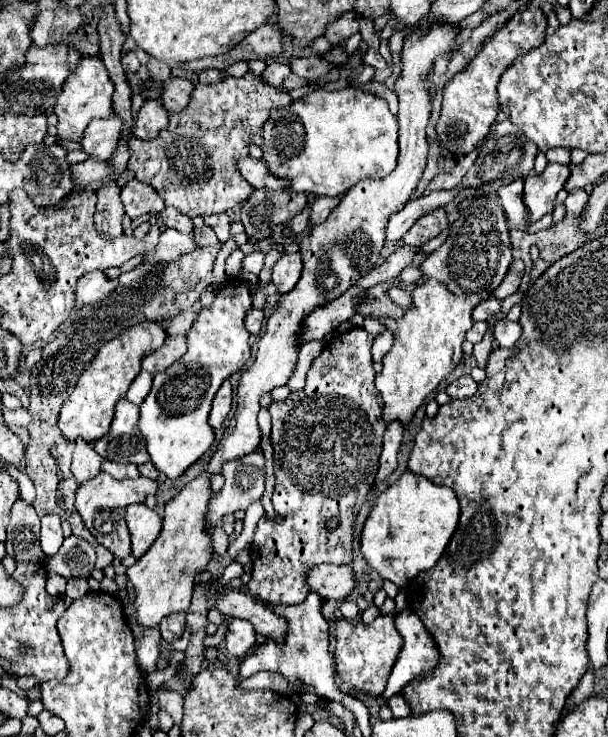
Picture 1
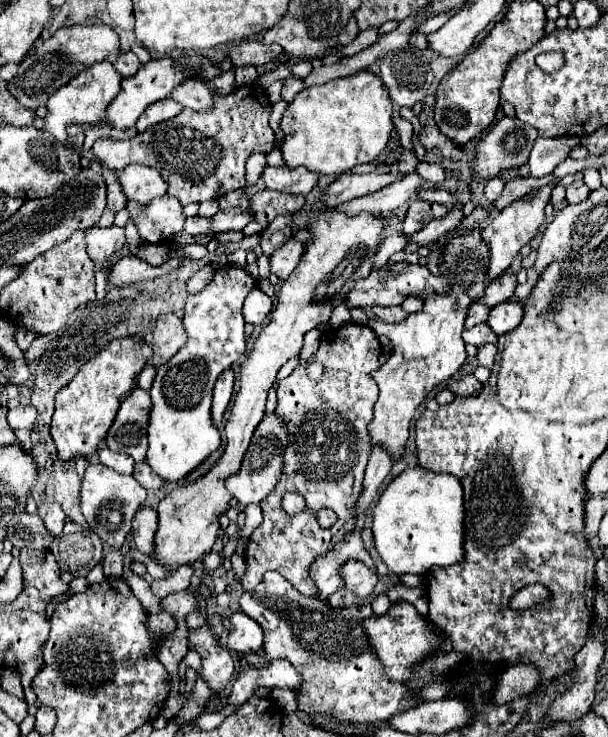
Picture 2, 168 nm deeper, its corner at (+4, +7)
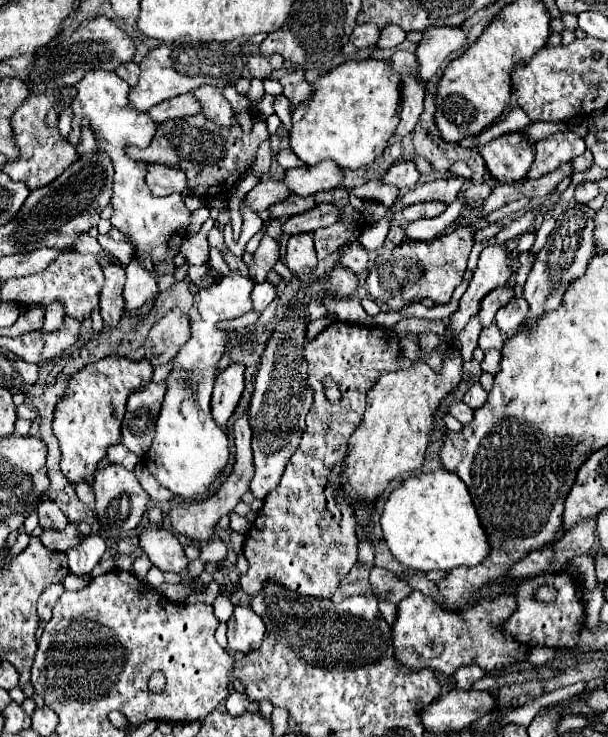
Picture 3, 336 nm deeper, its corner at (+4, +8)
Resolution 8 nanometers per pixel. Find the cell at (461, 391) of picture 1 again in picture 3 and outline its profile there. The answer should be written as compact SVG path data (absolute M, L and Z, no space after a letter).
M480 383L472 385L472 387L466 391L466 395L464 395L464 403L466 403L470 409L480 409L480 407L486 403L486 399L488 399L488 393L482 389Z

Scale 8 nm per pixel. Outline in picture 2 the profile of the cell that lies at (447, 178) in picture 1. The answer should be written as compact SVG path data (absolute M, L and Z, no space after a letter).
M412 172L398 182L392 182L390 186L384 186L378 192L372 192L364 198L356 198L352 202L346 202L344 206L338 206L346 214L358 214L362 210L370 212L390 212L396 208L402 208L412 200L412 196L418 194L420 186L424 186L424 178L418 172Z

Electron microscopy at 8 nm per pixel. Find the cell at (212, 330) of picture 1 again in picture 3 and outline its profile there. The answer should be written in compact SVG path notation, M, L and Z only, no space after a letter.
M232 273L222 277L222 281L216 285L196 293L196 309L200 319L192 323L192 337L174 357L174 369L166 379L168 393L164 397L162 411L156 421L156 435L144 457L144 465L162 487L184 499L204 495L218 479L230 457L228 435L214 423L210 413L216 363L224 355L226 345L226 331L218 329L218 323L226 319L238 319L252 311L252 287L252 279Z

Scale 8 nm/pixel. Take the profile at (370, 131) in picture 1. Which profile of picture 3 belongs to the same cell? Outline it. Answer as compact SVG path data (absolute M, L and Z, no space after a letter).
M366 59L366 61L346 61L336 69L320 75L314 81L314 95L304 101L292 113L292 133L290 145L292 151L306 163L318 165L324 159L334 159L342 169L358 169L370 165L378 155L388 147L388 139L394 135L398 125L398 109L400 109L400 75L392 71L390 61Z

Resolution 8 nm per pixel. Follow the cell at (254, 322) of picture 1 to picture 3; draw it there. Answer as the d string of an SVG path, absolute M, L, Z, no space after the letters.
M268 281L264 283L254 283L254 289L252 289L252 303L254 303L254 311L256 313L262 313L276 297L276 287Z

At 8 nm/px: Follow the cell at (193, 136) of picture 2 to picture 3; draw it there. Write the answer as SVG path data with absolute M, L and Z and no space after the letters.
M204 115L188 117L188 119L172 119L158 127L156 137L146 149L128 147L126 153L136 161L146 163L162 163L168 167L184 169L188 175L188 193L208 199L214 195L222 195L238 183L246 171L252 167L256 159L256 151L260 143L268 137L266 121L254 117L254 127L250 133L244 133L240 125L234 127L220 127L214 121L206 119Z

